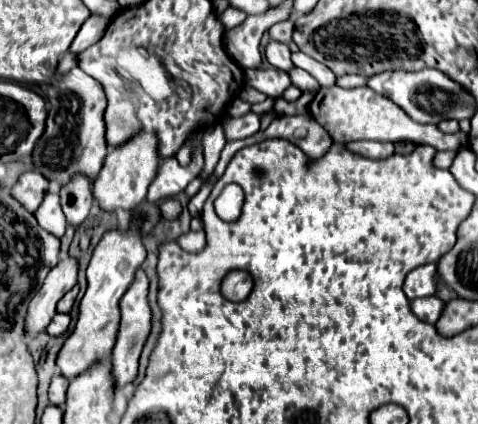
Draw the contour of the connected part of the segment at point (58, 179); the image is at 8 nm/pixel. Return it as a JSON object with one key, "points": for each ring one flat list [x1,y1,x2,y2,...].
{"points":[[80,67,68,71,58,79,60,85,50,85,46,89,46,101,50,103,46,131,38,139,32,161,34,169,50,179,50,191,58,191,64,183,70,181,72,173,86,173,88,177,96,177,104,157,106,157,106,139,104,139,104,109,106,95,98,81,82,73]]}

